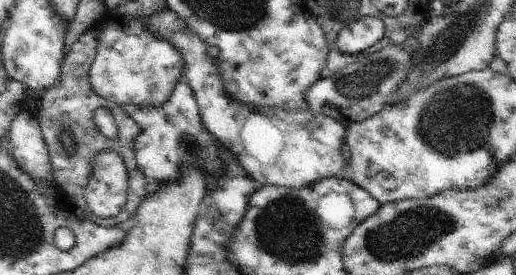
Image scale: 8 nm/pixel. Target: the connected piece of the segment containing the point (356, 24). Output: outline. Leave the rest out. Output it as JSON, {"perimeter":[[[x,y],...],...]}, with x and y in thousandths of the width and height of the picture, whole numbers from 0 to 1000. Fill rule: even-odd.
{"perimeter":[[[700,62],[657,109],[651,167],[661,196],[688,204],[731,160],[746,120],[746,84],[734,62]]]}

